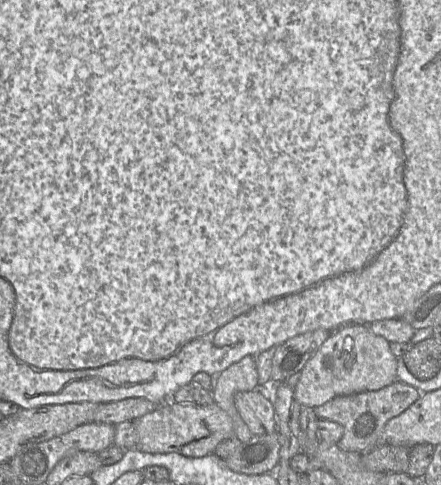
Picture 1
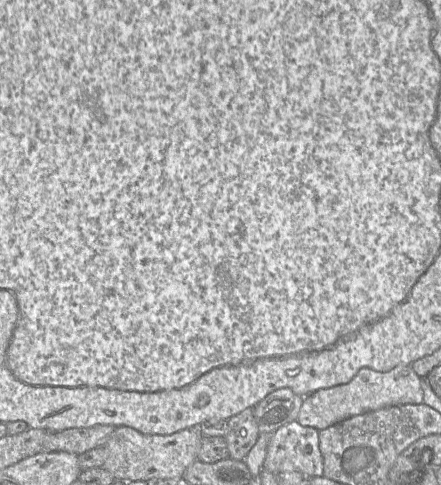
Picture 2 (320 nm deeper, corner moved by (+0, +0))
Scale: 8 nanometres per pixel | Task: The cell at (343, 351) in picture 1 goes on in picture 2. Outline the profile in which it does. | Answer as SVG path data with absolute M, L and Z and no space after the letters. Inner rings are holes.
M397 366L388 372L362 368L349 383L320 389L304 397L298 422L320 431L353 416L406 404L423 404L421 378L410 366Z

